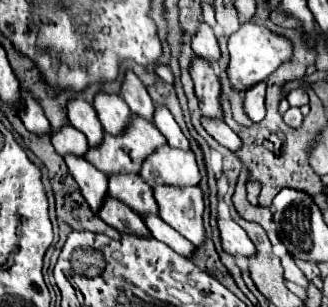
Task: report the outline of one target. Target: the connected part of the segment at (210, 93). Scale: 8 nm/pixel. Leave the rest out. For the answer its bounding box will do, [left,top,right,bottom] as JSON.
[191,55,221,119]

